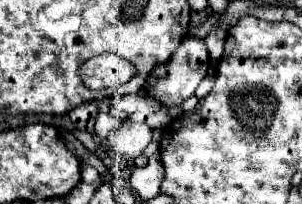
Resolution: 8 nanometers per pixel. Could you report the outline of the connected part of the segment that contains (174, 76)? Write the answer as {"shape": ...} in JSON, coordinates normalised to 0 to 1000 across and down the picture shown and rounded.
{"shape":[[[619,186],[606,196],[606,225],[593,225],[593,245],[579,245],[579,265],[553,304],[507,333],[500,392],[480,412],[480,441],[493,471],[507,471],[546,520],[593,520],[613,480],[626,480],[646,451],[646,431],[679,382],[685,343],[692,343],[692,265],[679,206],[652,186]]]}

